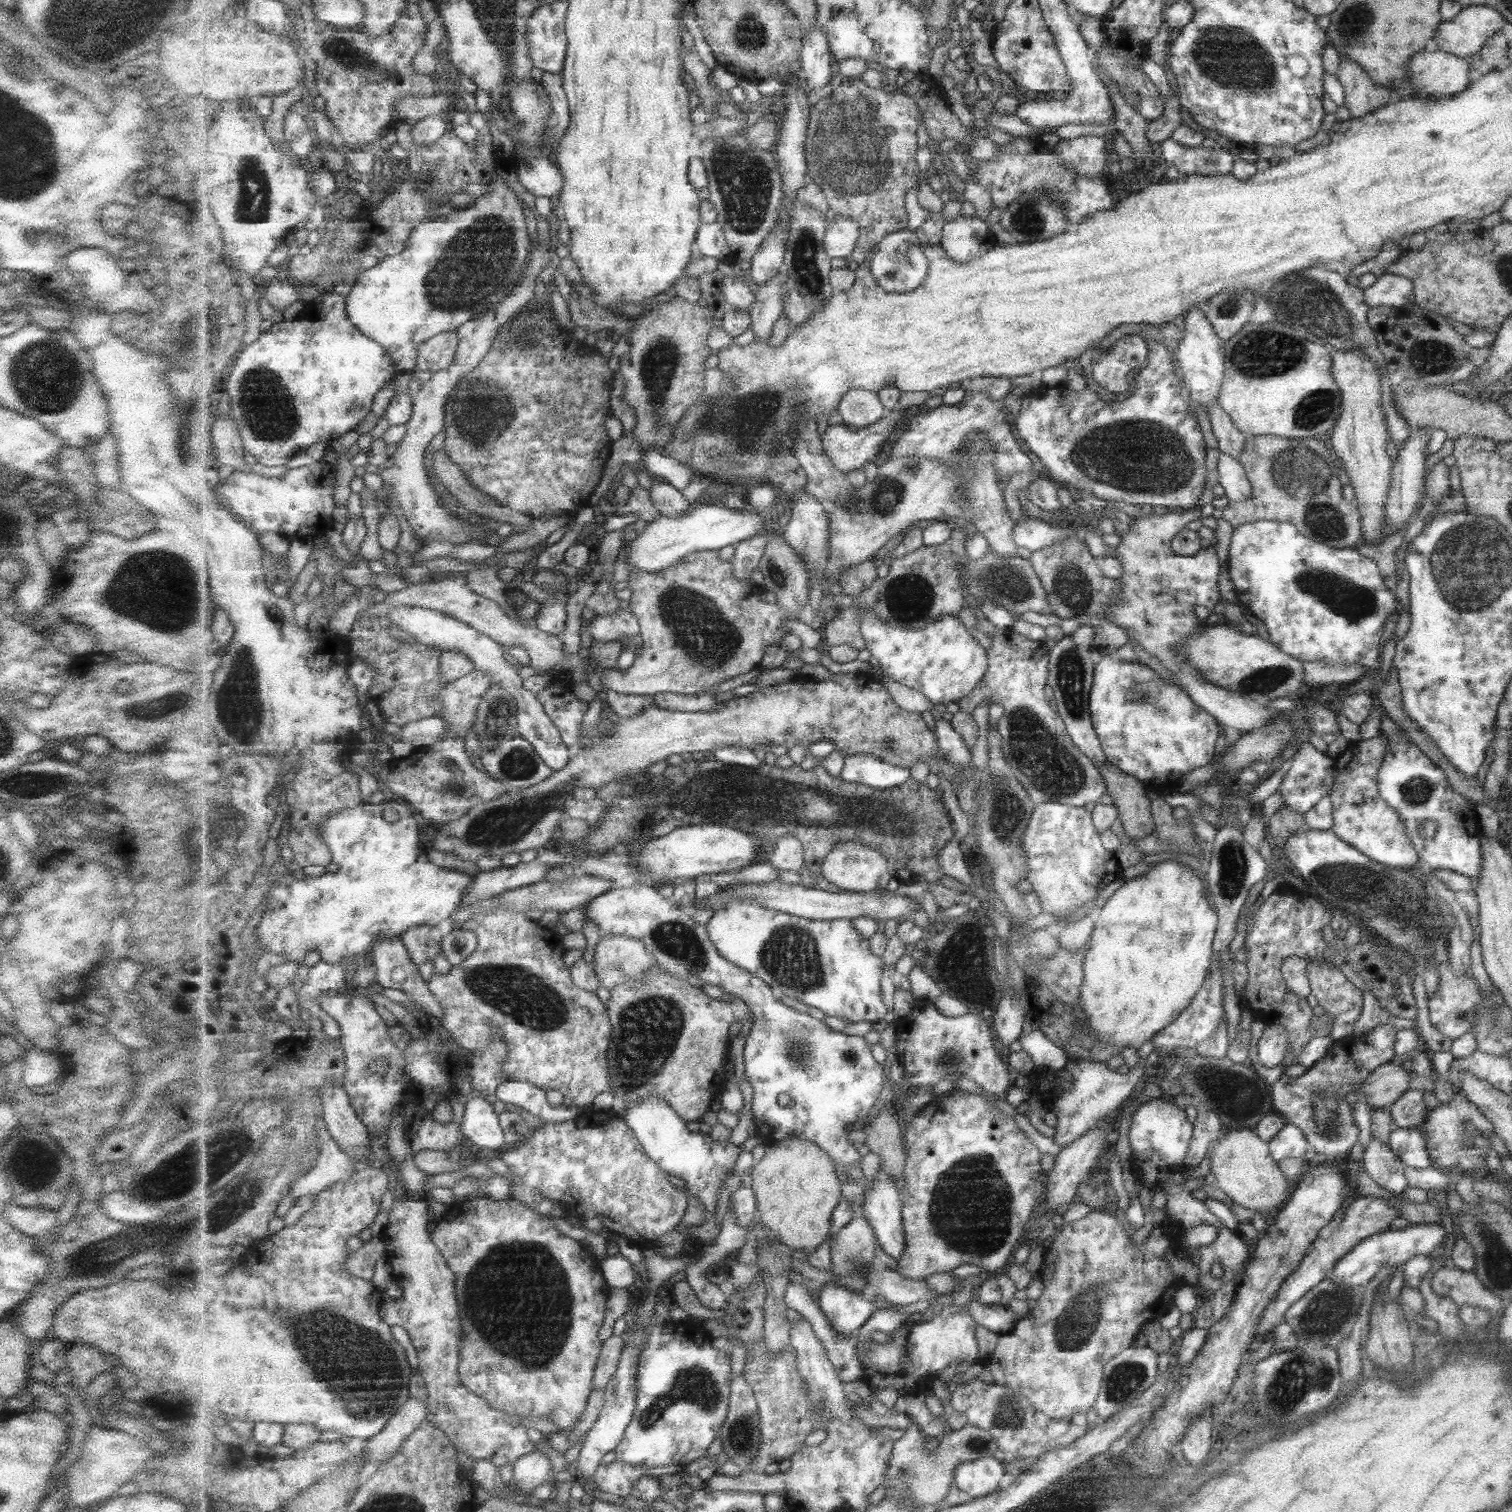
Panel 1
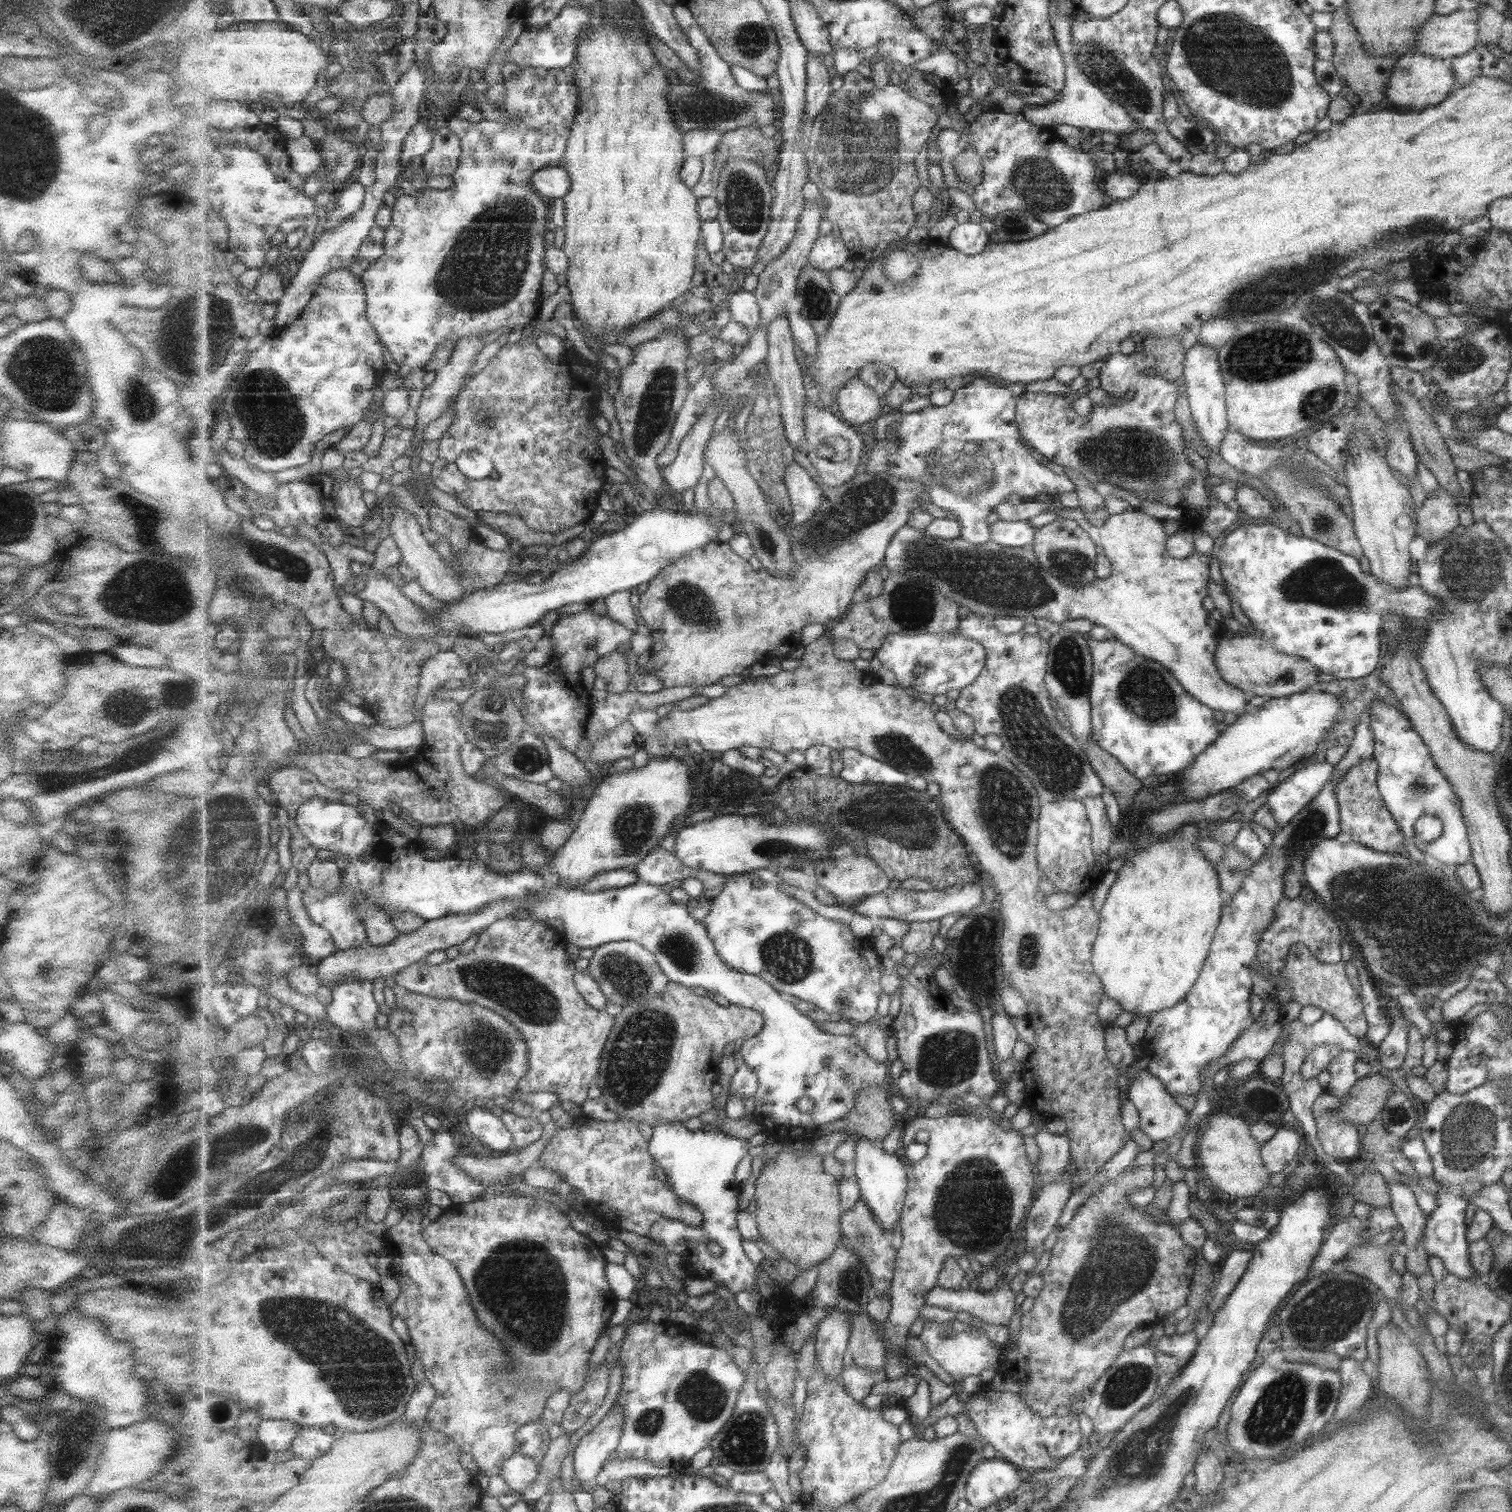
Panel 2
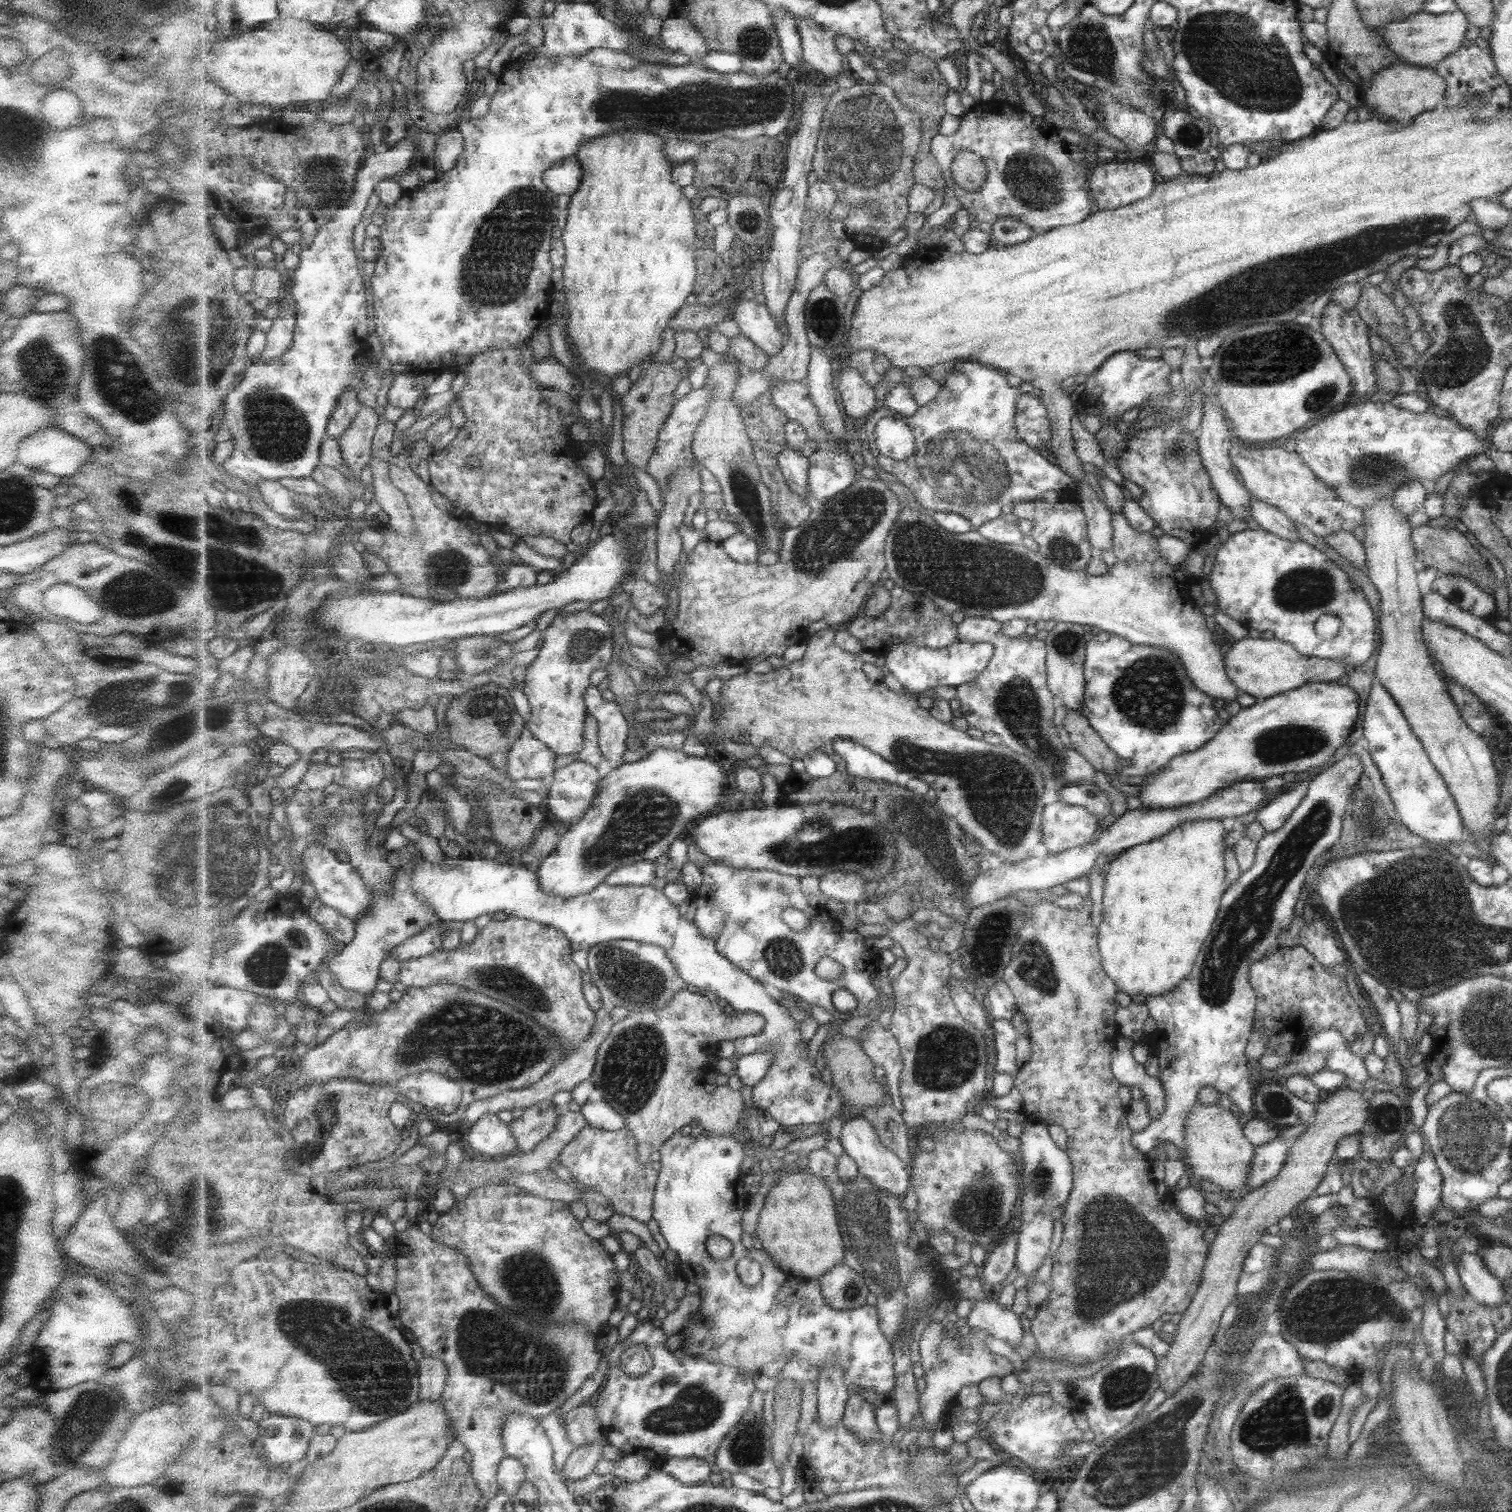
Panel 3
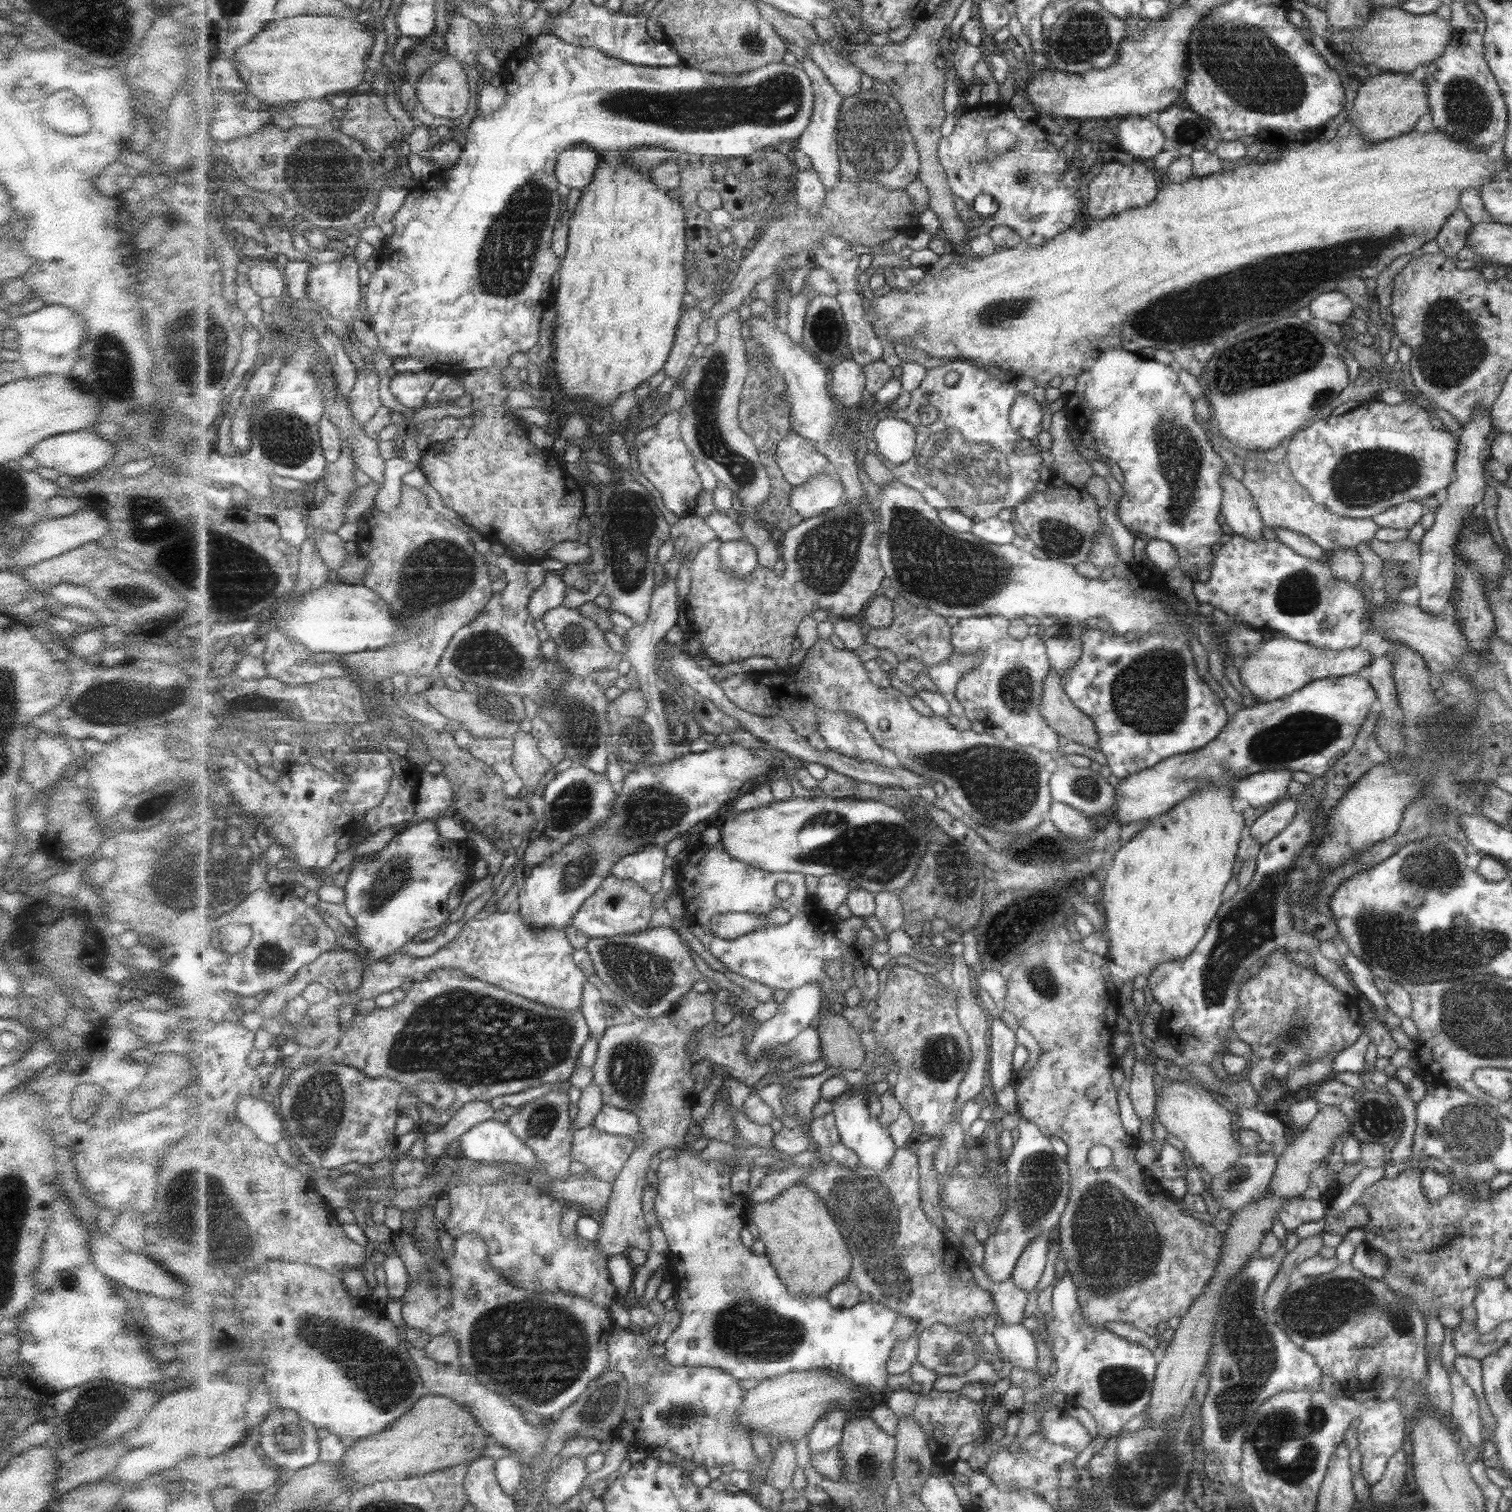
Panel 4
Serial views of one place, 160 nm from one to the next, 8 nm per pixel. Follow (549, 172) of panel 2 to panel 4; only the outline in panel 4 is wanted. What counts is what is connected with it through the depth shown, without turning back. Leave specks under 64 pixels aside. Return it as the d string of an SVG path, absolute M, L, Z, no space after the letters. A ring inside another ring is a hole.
M573 147L573 150L559 154L556 175L558 181L566 187L585 188L594 181L601 154L591 150L591 147Z

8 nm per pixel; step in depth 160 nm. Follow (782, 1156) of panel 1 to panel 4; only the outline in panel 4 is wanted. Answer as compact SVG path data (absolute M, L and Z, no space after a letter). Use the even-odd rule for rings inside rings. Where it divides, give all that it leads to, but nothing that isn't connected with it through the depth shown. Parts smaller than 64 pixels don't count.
M802 1183L791 1184L777 1198L765 1203L753 1205L749 1218L758 1227L759 1243L764 1246L765 1254L771 1259L791 1294L795 1296L826 1296L832 1288L850 1278L854 1266L850 1246L839 1228L834 1215L823 1199L809 1186Z

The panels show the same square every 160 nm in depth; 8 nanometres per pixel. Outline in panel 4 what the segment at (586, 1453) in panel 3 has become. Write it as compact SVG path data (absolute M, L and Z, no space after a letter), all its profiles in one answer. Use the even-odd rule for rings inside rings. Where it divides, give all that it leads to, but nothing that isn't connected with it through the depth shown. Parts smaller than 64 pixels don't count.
M581 1457L562 1461L557 1470L548 1476L545 1492L551 1509L557 1509L579 1493L588 1479L586 1462Z

